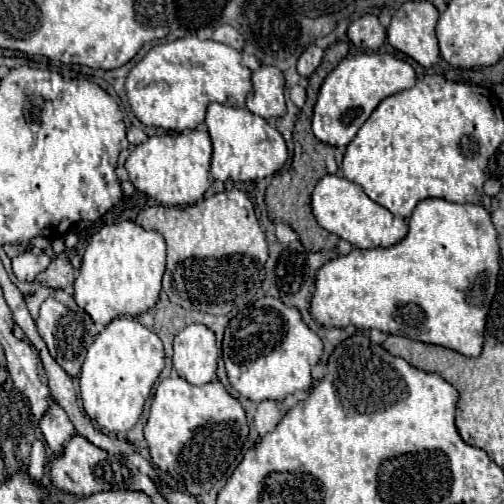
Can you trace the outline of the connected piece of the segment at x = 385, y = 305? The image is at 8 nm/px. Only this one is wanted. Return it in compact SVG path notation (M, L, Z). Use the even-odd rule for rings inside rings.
M424 199L416 205L412 217L410 217L410 229L408 235L392 245L392 247L374 247L374 249L352 249L348 255L344 257L336 257L332 261L328 261L316 275L316 291L314 297L310 301L310 313L312 317L324 325L324 327L348 327L354 325L356 329L380 329L384 333L394 333L394 335L404 335L410 337L414 341L422 341L422 343L432 343L432 345L442 345L448 349L454 349L462 355L468 357L478 357L482 351L482 343L484 343L484 329L486 329L486 317L496 293L496 283L498 283L498 271L500 271L500 247L498 247L498 233L492 225L490 213L482 207L482 205L472 205L472 203L452 203L446 199Z

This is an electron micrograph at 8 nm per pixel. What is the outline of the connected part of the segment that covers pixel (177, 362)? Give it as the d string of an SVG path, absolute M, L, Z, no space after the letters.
M188 325L174 339L174 369L192 385L210 383L216 377L218 347L206 325Z

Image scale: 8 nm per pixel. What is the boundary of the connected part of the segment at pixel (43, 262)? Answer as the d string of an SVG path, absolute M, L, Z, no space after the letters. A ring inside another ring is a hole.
M24 253L16 259L12 259L12 271L20 281L34 281L38 273L42 273L48 265L50 265L50 257L44 255L32 255L32 253Z

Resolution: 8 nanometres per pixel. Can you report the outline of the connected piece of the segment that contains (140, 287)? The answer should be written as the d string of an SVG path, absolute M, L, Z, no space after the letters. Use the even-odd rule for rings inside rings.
M131 220L104 225L86 247L80 273L74 281L74 299L100 325L108 325L114 317L138 317L154 307L160 297L164 263L166 243L158 231L146 231Z

